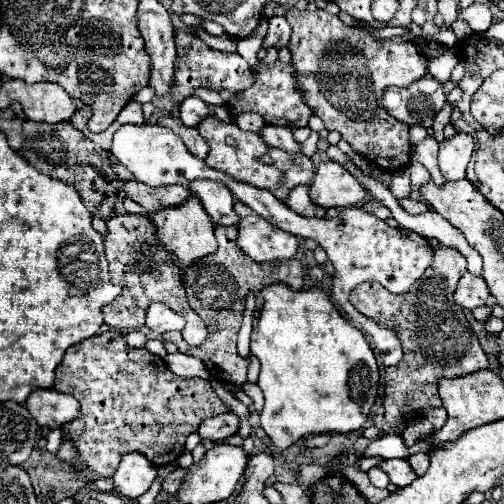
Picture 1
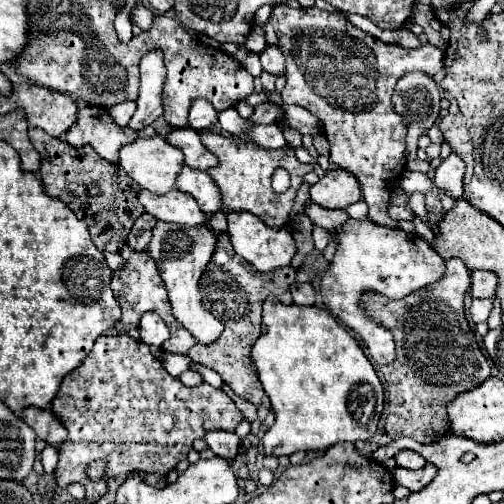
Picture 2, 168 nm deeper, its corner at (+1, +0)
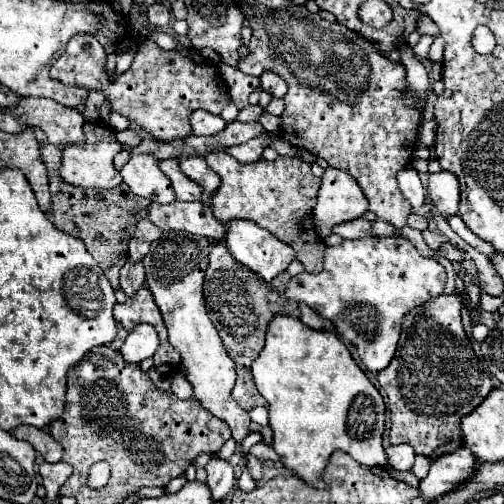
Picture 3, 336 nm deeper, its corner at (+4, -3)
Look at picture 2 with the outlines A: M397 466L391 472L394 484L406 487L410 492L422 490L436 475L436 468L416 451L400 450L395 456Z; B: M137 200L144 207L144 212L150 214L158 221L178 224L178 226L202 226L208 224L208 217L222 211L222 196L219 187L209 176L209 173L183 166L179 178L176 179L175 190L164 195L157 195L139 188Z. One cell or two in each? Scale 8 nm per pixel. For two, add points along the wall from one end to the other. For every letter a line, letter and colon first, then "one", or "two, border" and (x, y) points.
A: two, border (426, 464), (417, 469), (405, 468), (403, 466), (398, 467)
B: two, border (175, 188), (188, 193), (208, 216)

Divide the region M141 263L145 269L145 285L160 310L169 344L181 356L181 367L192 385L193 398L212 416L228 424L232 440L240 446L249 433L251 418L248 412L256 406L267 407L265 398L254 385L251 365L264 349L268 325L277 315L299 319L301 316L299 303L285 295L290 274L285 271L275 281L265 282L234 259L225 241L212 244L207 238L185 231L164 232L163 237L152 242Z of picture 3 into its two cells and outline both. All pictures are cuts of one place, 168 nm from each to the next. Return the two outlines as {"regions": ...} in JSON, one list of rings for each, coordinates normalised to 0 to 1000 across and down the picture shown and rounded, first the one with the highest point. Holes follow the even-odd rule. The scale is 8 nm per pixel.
{"regions":[[[[331,458],[323,470],[302,480],[280,522],[288,534],[288,565],[317,615],[335,683],[359,706],[359,728],[367,734],[375,764],[381,764],[383,790],[421,825],[452,841],[460,873],[476,885],[492,865],[498,829],[494,815],[480,812],[464,794],[468,728],[417,635],[403,587],[419,486],[411,472],[375,460]]],[[[446,478],[427,480],[419,486],[413,534],[407,538],[403,562],[403,587],[417,635],[433,655],[448,698],[468,728],[464,794],[488,815],[496,815],[508,806],[530,808],[526,790],[504,764],[498,724],[524,692],[534,641],[550,625],[595,633],[593,601],[565,585],[567,565],[575,556],[575,544],[565,538],[556,542],[546,558],[526,560],[508,542],[500,542],[490,528],[476,526],[476,520],[464,514],[454,502]]]]}

